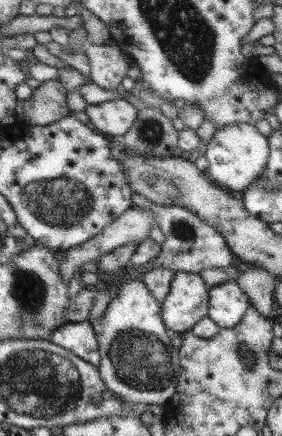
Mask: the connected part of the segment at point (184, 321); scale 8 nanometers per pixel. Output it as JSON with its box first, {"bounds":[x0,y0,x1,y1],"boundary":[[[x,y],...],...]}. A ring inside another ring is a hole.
{"bounds":[162,270,210,333],"boundary":[[[176,270],[171,291],[162,302],[164,325],[175,333],[189,331],[210,311],[210,286],[200,274]]]}

